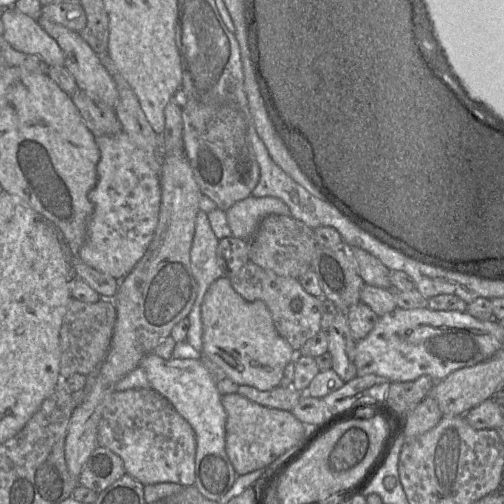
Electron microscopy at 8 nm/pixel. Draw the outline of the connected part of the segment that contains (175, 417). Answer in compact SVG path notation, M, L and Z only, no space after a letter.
M152 388L114 391L103 411L97 439L98 446L117 454L123 460L126 473L143 485L170 482L188 487L195 483L195 433L172 404Z

